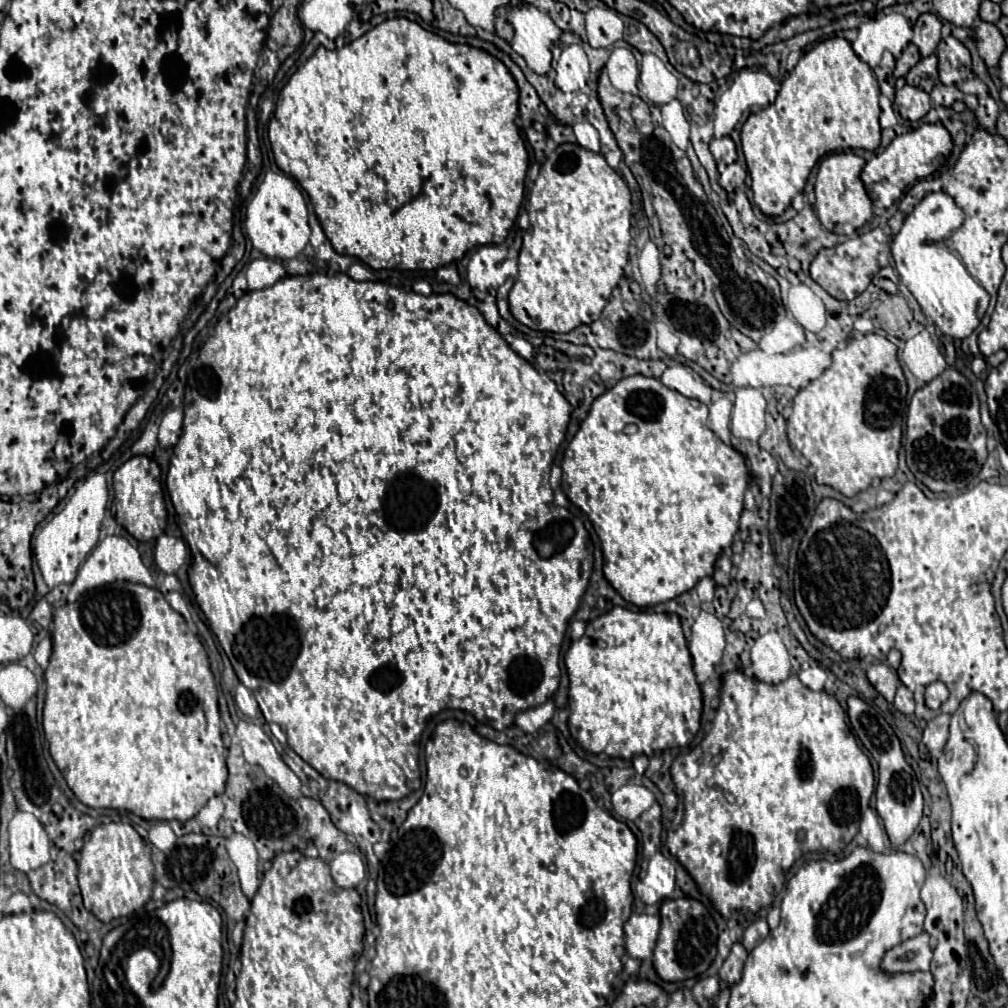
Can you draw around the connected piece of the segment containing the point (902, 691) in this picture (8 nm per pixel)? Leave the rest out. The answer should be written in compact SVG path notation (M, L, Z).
M899 685L897 695L895 695L895 701L893 701L893 707L895 707L897 711L901 711L903 715L913 715L913 709L915 709L913 693L911 693L905 685Z

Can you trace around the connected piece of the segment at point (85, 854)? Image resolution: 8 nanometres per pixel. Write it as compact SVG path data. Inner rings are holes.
M127 823L99 825L87 837L79 857L79 887L85 909L91 911L99 921L109 923L111 919L131 915L141 909L153 889L153 863L145 851L145 841Z

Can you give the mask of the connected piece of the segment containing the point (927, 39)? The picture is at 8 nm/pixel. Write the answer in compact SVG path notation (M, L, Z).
M925 13L921 19L917 19L913 33L913 43L919 47L919 53L929 57L935 53L937 43L941 41L941 21L933 13Z

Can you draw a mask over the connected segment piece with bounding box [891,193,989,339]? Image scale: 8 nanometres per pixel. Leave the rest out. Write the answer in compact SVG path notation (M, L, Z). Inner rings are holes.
M929 193L913 213L903 221L901 231L895 235L891 253L901 283L917 299L921 311L931 319L943 335L953 339L969 337L989 305L989 293L969 275L959 257L955 257L943 243L963 225L965 213L945 193Z

